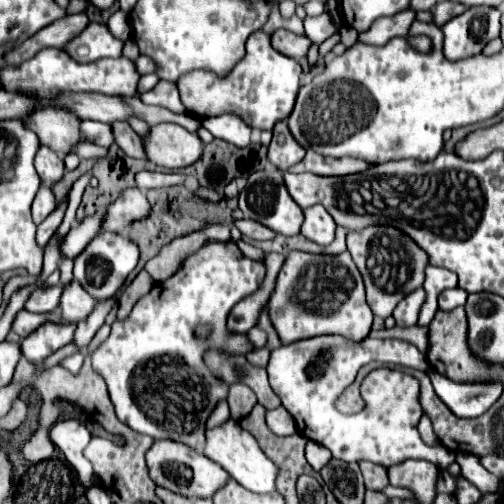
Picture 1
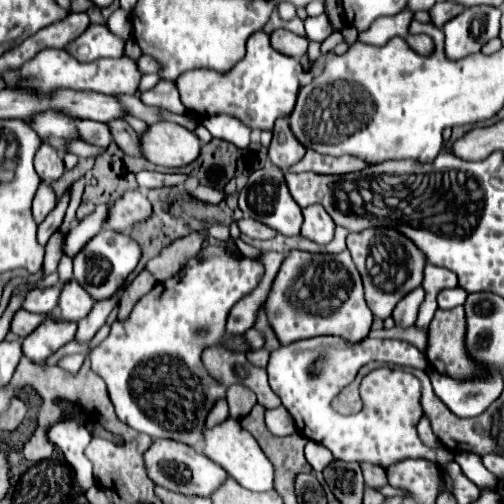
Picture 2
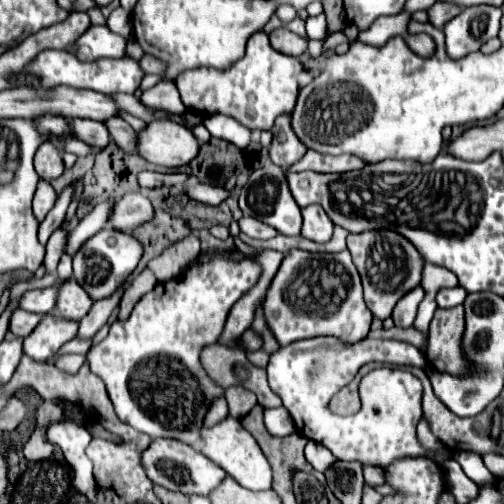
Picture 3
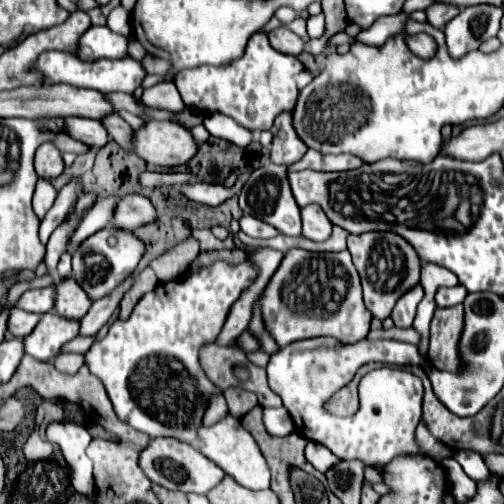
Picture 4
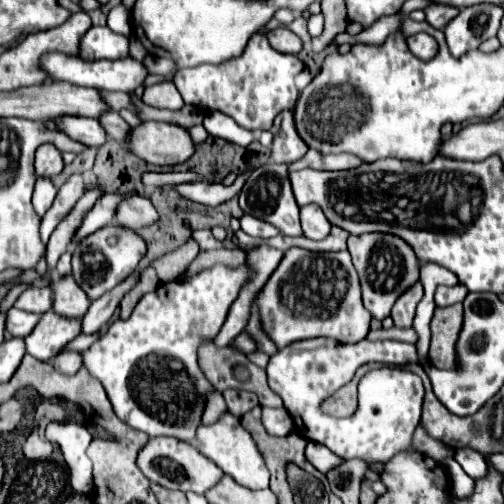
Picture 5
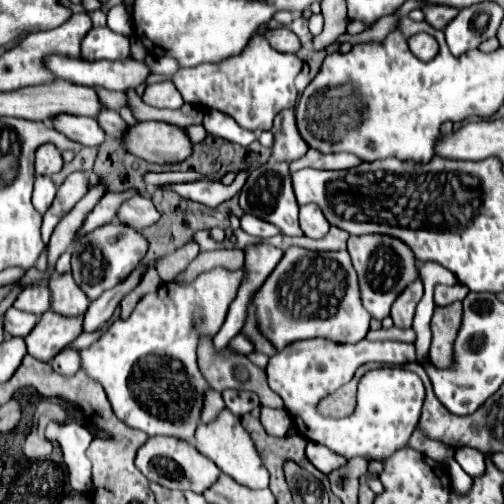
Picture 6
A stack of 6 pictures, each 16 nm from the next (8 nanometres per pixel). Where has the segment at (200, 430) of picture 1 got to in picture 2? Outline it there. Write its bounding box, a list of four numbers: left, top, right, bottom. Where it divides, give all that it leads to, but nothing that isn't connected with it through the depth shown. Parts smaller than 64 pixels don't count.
[90,244,264,448]

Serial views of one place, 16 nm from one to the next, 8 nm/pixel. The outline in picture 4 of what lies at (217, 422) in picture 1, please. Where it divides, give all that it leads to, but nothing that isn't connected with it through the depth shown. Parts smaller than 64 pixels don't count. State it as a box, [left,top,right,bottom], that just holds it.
[204,396,228,426]

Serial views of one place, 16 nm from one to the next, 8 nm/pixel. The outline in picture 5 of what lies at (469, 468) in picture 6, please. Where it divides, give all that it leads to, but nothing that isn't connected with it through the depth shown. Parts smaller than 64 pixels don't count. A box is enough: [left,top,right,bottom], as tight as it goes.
[454,448,488,480]

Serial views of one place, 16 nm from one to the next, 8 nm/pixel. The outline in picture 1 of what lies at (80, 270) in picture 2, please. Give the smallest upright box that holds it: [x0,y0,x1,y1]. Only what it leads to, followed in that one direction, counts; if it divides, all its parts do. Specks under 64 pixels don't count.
[74,232,140,300]

